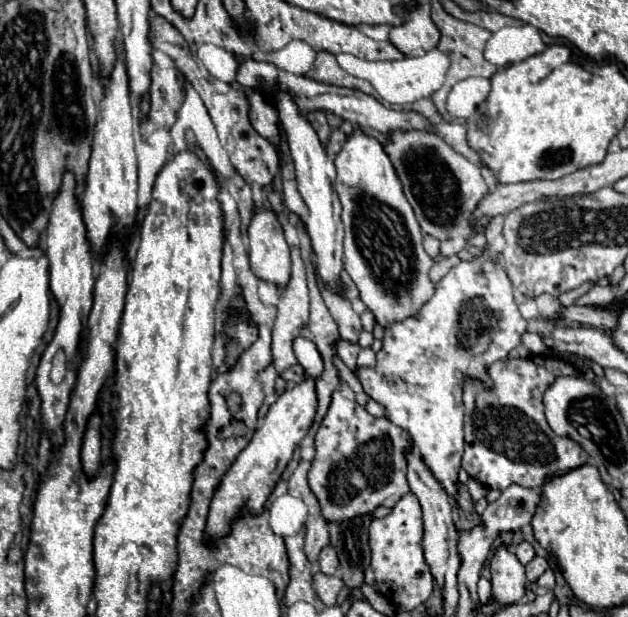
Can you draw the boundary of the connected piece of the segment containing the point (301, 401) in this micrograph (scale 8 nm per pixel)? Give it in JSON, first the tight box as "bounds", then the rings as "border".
{"bounds":[206,335,324,537],"border":[[[298,335],[294,339],[294,353],[296,353],[298,363],[304,369],[304,379],[296,383],[292,389],[286,389],[276,399],[276,403],[272,403],[272,407],[268,409],[268,415],[262,419],[260,427],[254,431],[248,447],[240,451],[234,465],[228,469],[226,477],[220,481],[220,487],[216,489],[216,495],[210,505],[206,535],[212,535],[212,537],[226,535],[230,529],[230,523],[236,519],[238,511],[244,507],[250,509],[252,513],[262,513],[262,507],[270,491],[278,483],[286,463],[292,459],[296,445],[306,437],[312,425],[312,419],[316,415],[316,379],[320,379],[324,371],[324,361],[316,343],[312,343],[312,339],[304,335]]]}

